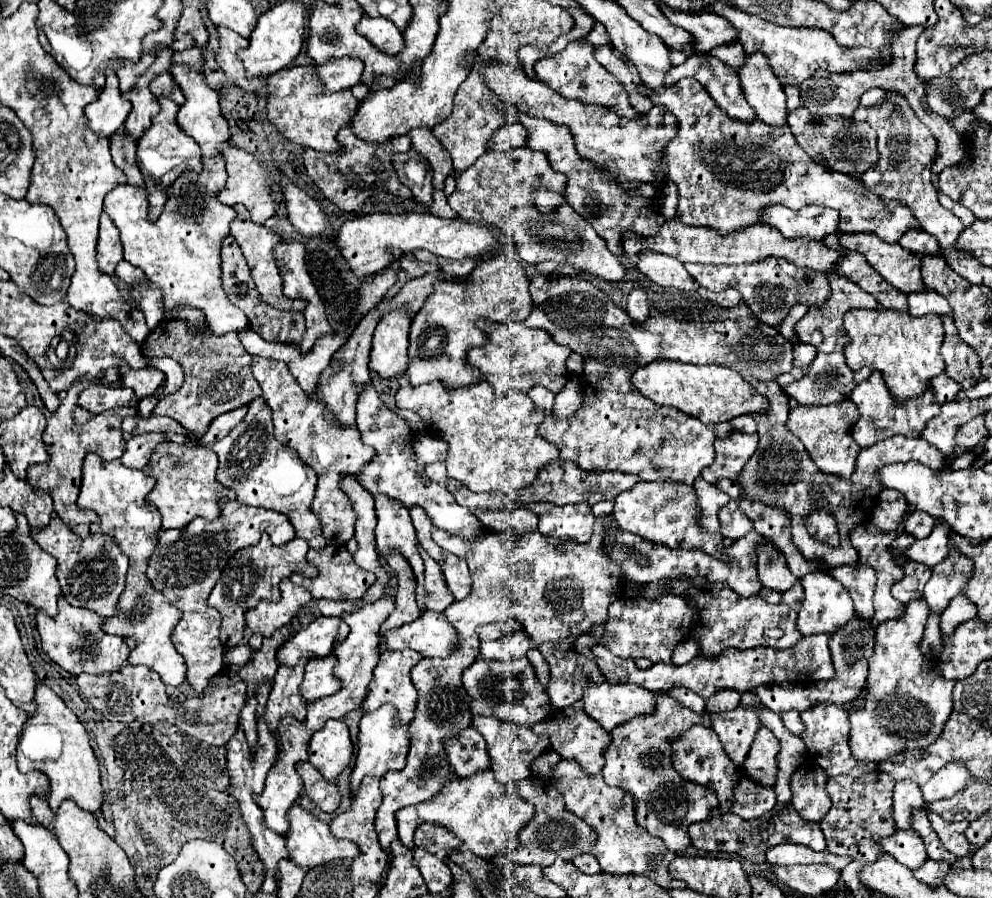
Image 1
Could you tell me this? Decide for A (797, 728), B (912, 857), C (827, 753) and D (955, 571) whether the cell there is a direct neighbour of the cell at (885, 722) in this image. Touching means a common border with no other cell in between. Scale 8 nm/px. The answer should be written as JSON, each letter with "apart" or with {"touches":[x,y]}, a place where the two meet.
{"A":"apart","B":"apart","C":{"touches":[849,745]},"D":{"touches":[927,604]}}

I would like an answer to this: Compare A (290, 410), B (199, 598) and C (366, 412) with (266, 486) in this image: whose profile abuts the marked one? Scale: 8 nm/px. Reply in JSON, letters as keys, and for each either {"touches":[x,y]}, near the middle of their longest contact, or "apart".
{"A":{"touches":[303,462]},"B":{"touches":[270,509]},"C":"apart"}

